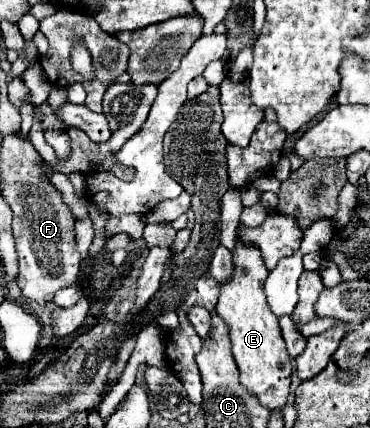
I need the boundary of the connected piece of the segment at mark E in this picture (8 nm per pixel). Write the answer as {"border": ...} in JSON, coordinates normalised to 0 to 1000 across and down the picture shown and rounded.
{"border":[[[638,558],[638,577],[627,586],[632,633],[627,647],[595,666],[595,694],[584,708],[584,731],[622,769],[627,825],[632,843],[649,862],[649,890],[665,909],[676,909],[714,951],[757,956],[778,937],[784,918],[784,834],[773,825],[773,801],[757,783],[751,741],[735,731],[719,685],[714,657],[724,647],[724,629],[708,610],[708,591],[692,572],[665,572]]]}

